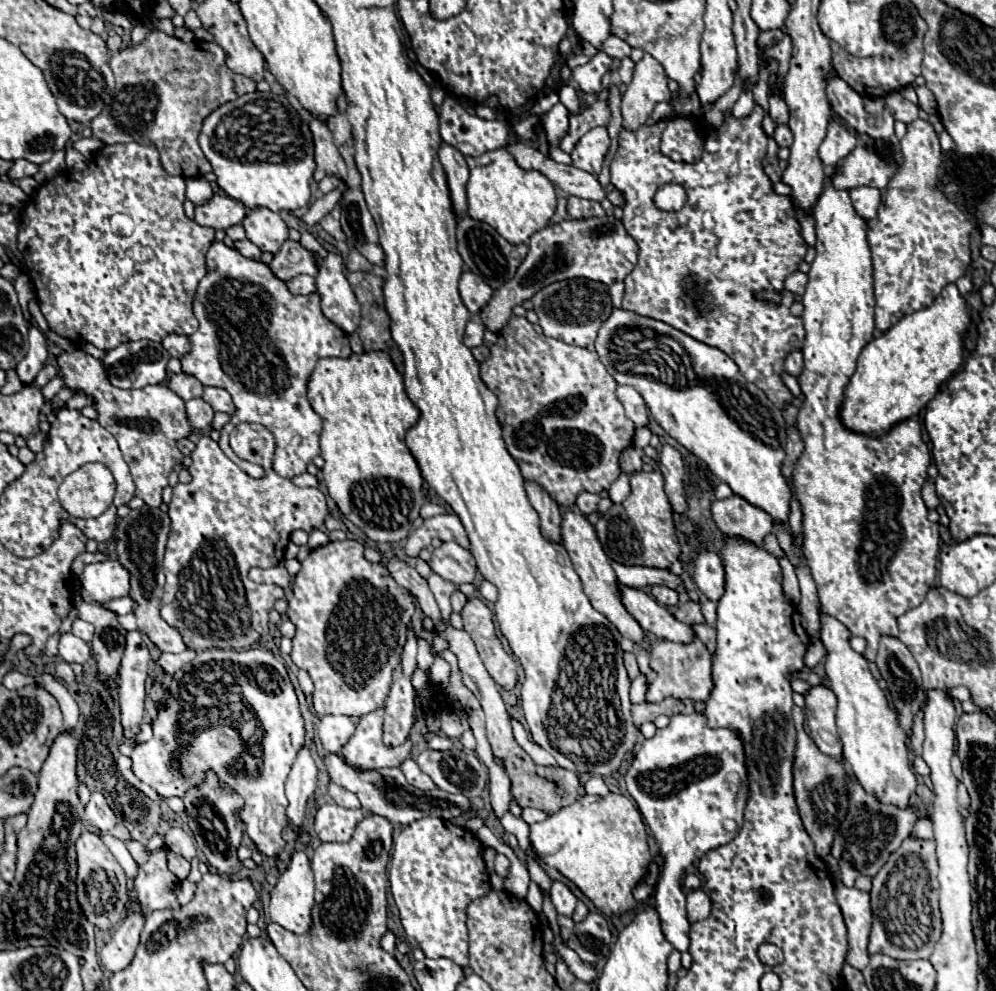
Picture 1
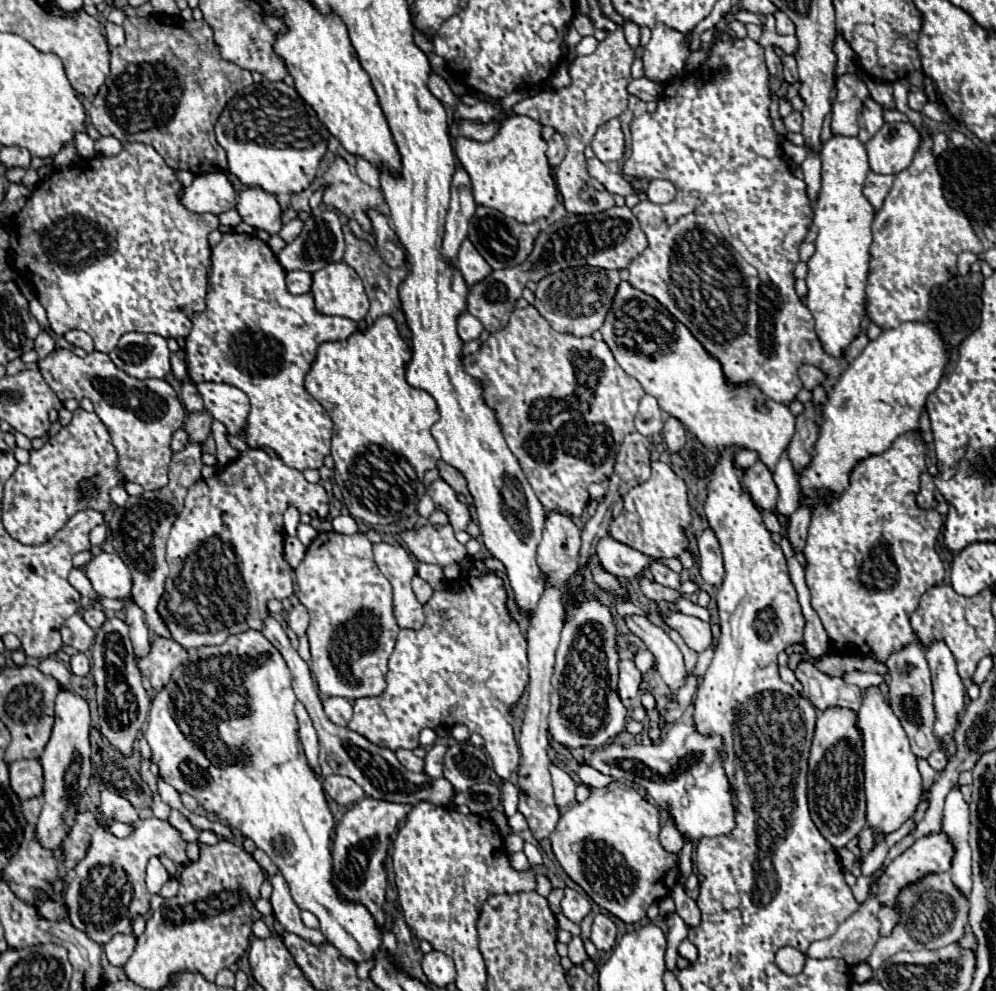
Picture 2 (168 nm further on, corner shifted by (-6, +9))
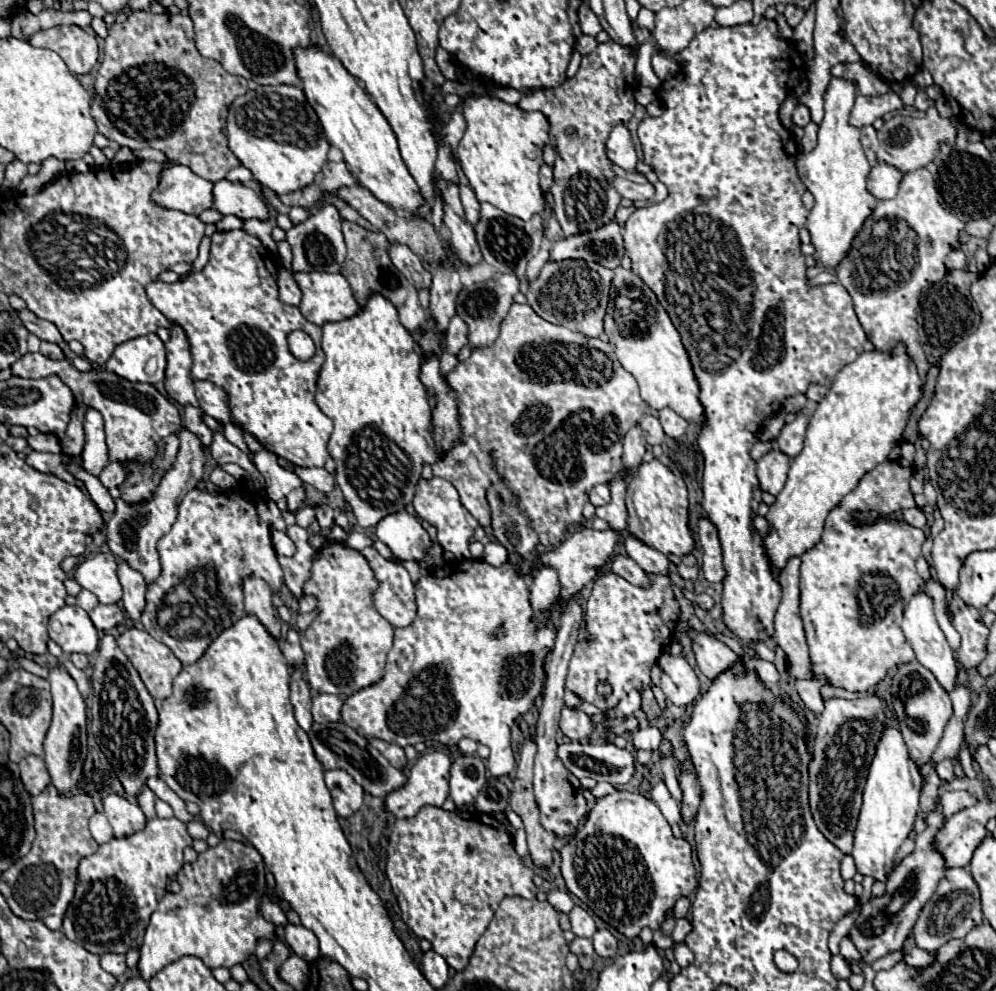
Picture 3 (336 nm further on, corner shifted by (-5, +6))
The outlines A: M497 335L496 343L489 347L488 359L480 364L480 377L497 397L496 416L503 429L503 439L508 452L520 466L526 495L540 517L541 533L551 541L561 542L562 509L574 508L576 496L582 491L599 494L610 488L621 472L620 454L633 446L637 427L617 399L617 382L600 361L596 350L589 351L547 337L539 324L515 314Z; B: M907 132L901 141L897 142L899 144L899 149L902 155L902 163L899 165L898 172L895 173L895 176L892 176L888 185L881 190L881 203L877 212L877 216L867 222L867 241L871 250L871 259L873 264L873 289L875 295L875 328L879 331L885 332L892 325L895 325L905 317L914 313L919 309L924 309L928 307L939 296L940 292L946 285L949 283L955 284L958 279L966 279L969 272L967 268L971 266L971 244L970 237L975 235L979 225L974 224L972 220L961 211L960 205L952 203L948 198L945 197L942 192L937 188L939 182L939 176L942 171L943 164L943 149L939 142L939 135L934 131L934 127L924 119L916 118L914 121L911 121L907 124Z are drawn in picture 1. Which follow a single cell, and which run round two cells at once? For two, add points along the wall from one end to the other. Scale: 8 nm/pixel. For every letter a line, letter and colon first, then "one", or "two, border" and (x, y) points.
A: two, border (525, 480), (535, 480), (562, 508)
B: one

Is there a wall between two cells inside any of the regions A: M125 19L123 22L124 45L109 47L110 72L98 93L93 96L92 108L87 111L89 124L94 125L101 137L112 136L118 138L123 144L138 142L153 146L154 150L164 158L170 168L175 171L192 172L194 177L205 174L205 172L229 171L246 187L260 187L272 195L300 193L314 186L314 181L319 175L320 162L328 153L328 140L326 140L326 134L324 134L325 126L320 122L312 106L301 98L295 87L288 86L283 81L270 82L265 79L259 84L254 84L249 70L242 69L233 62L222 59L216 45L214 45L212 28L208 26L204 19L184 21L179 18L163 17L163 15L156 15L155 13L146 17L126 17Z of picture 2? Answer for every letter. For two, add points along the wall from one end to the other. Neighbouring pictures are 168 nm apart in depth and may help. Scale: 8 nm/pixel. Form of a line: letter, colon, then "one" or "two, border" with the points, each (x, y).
A: two, border (253, 83), (243, 87), (225, 104), (214, 125), (215, 138), (225, 151), (229, 170)

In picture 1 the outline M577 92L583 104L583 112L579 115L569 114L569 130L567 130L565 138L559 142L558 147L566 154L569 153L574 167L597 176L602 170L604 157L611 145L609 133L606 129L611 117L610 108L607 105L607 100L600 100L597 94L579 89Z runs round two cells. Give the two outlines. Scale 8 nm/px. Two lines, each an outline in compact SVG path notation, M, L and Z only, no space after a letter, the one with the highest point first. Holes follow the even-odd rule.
M578 89L577 92L583 104L583 112L579 115L569 114L569 130L558 144L566 154L574 150L577 141L586 132L598 126L606 126L611 117L607 100L600 100L597 94L591 94L588 91Z
M598 126L586 132L569 153L572 165L597 176L602 170L604 157L610 148L611 140L606 126Z

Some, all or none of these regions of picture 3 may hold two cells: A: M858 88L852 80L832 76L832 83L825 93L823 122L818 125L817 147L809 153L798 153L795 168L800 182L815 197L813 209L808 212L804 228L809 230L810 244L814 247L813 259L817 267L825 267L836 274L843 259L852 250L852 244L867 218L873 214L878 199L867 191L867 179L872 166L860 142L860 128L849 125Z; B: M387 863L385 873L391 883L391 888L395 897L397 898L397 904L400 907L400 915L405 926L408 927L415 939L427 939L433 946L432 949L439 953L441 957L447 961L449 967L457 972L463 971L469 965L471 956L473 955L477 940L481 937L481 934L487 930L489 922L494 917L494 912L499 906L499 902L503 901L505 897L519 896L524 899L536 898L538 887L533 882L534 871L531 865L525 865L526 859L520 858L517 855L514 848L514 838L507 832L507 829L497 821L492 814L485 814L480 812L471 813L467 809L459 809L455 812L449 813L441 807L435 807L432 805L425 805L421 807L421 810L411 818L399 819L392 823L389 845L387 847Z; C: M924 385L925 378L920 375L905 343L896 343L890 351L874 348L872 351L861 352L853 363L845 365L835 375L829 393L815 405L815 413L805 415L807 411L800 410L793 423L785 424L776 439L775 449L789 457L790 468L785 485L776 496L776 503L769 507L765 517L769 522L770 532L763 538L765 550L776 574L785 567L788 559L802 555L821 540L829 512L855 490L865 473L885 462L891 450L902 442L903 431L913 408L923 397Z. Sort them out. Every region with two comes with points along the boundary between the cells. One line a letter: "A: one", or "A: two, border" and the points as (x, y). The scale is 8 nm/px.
A: one
B: one
C: two, border (810, 415), (805, 429), (802, 448), (790, 460)

